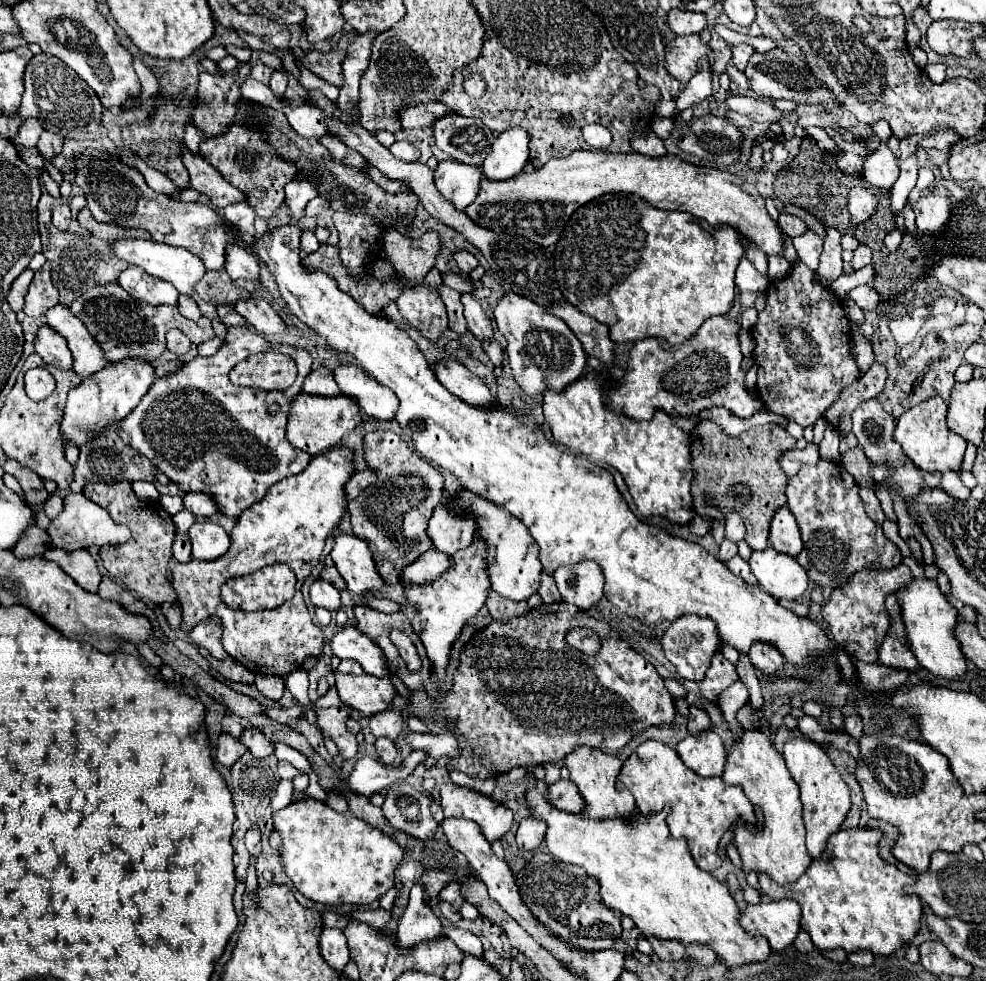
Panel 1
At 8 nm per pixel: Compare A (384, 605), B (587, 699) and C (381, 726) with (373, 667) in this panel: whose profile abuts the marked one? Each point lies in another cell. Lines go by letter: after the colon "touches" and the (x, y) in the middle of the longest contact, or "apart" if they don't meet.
A: apart
B: touches (375, 644)
C: apart

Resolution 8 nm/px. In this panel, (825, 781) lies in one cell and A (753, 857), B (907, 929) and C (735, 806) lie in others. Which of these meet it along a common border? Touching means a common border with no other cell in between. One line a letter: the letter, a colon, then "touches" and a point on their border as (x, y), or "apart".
A: touches (801, 806)
B: touches (826, 844)
C: apart

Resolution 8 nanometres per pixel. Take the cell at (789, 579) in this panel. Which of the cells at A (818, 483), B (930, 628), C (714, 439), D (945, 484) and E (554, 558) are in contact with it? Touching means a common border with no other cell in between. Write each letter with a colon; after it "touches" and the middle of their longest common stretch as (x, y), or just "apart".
A: touches (803, 568)
B: apart
C: touches (761, 549)
D: apart
E: touches (766, 592)

